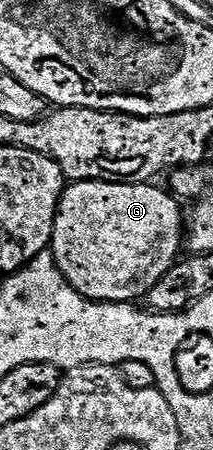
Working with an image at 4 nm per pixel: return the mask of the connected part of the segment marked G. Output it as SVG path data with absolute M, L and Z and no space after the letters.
M79 181L61 194L51 252L57 270L80 297L98 303L140 302L167 275L169 268L177 264L183 253L182 202L162 186L161 189L157 183L119 185L115 181Z

